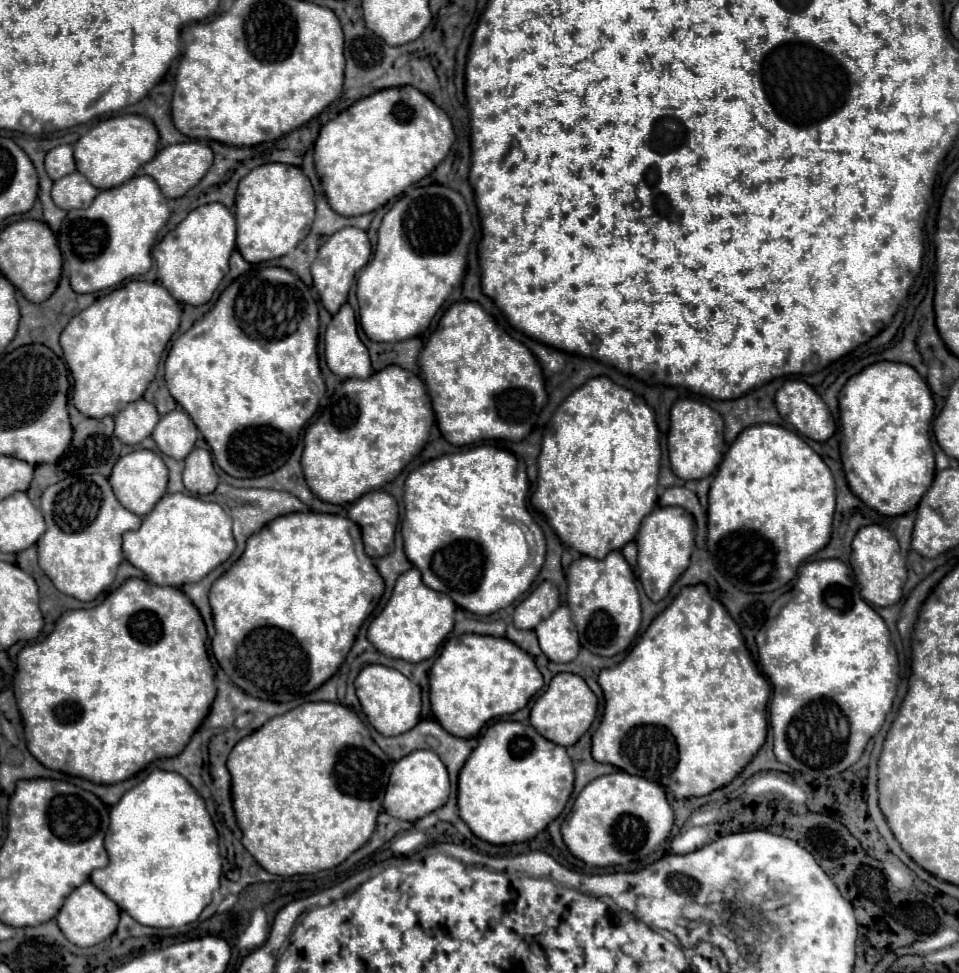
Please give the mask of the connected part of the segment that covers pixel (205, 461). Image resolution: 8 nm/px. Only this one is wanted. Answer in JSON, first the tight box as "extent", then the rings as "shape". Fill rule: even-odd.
{"extent":[184,448,218,494],"shape":[[[194,448],[186,456],[184,486],[192,494],[210,494],[218,486],[218,474],[212,464],[212,456],[204,448]]]}

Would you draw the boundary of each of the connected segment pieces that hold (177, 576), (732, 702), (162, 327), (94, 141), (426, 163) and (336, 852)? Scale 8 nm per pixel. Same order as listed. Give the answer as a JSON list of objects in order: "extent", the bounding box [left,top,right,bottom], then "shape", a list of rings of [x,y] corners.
[{"extent":[122,492,236,588],"shape":[[[180,492],[164,494],[154,506],[154,510],[144,516],[142,526],[136,532],[124,532],[122,536],[122,552],[126,560],[138,570],[142,570],[150,582],[158,586],[174,586],[174,588],[202,580],[208,572],[212,572],[216,566],[228,560],[234,548],[236,542],[232,536],[232,518],[224,512],[224,508],[216,502],[204,502],[196,496],[188,496]]]},{"extent":[592,584,770,798],"shape":[[[704,584],[684,588],[678,598],[654,618],[628,656],[598,678],[606,708],[592,736],[592,756],[628,774],[668,788],[676,798],[704,796],[732,782],[760,750],[768,734],[766,706],[770,684],[750,658],[740,628],[726,608],[708,594]]]},{"extent":[60,280,180,418],"shape":[[[132,280],[106,296],[100,296],[92,306],[76,314],[60,336],[60,346],[64,360],[72,374],[72,404],[90,418],[114,416],[126,408],[126,404],[140,400],[148,384],[156,376],[158,362],[172,334],[180,326],[180,304],[170,296],[170,292],[158,282],[138,282]]]},{"extent":[74,114,158,190],"shape":[[[122,114],[108,120],[100,120],[86,136],[74,144],[74,160],[78,172],[82,172],[90,184],[98,190],[108,190],[130,180],[136,170],[152,160],[158,152],[158,130],[152,120],[138,114]]]},{"extent":[314,86,456,216],"shape":[[[412,86],[386,88],[358,100],[322,126],[314,144],[314,166],[332,210],[342,216],[360,216],[374,212],[388,200],[400,196],[408,186],[428,176],[448,156],[454,138],[456,136],[448,114],[440,110],[426,94]]]},{"extent":[226,702,390,876],"shape":[[[306,702],[242,738],[232,748],[226,766],[232,776],[232,800],[244,848],[270,874],[294,876],[334,868],[370,840],[382,810],[390,760],[348,706]]]}]

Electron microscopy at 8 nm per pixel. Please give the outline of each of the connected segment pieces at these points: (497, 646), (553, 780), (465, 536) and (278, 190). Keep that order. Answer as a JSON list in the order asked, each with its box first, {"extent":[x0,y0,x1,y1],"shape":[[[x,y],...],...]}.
[{"extent":[429,634,544,738],"shape":[[[462,634],[450,638],[429,672],[429,699],[440,726],[458,738],[478,736],[484,724],[496,716],[522,710],[544,686],[542,674],[522,648],[508,638]]]},{"extent":[458,722,575,844],"shape":[[[494,722],[488,726],[486,734],[480,738],[478,746],[472,750],[468,760],[464,762],[458,776],[458,808],[460,818],[468,824],[468,828],[484,842],[490,844],[516,844],[534,838],[540,834],[566,806],[575,772],[572,760],[566,754],[564,746],[552,744],[544,740],[532,726],[522,722]]]},{"extent":[402,444,546,614],"shape":[[[476,444],[469,445],[463,449],[454,452],[454,454],[446,454],[446,456],[440,456],[440,458],[434,458],[424,462],[419,468],[416,468],[408,478],[406,478],[406,484],[404,484],[403,502],[406,504],[406,514],[404,514],[404,520],[402,520],[402,536],[404,536],[404,550],[406,550],[406,556],[408,560],[422,572],[422,580],[426,586],[430,586],[432,590],[438,590],[438,592],[444,592],[448,594],[458,606],[462,606],[464,610],[470,610],[474,614],[492,614],[500,608],[506,608],[510,606],[514,600],[520,598],[520,594],[528,592],[534,578],[538,576],[540,568],[542,568],[542,562],[544,562],[544,552],[546,552],[546,542],[544,542],[544,534],[542,530],[538,528],[538,524],[532,520],[530,511],[526,500],[528,499],[528,477],[526,473],[526,466],[524,462],[514,456],[512,452],[508,450],[502,450],[502,448],[496,448],[496,446],[490,444]]]},{"extent":[236,164,314,264],"shape":[[[264,164],[238,184],[236,192],[236,248],[250,264],[286,256],[304,240],[314,222],[314,188],[298,166]]]}]

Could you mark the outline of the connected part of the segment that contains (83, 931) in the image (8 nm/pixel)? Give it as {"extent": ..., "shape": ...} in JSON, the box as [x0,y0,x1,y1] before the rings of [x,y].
{"extent":[56,882,120,946],"shape":[[[84,882],[68,900],[64,902],[64,908],[60,908],[56,922],[62,930],[62,934],[76,946],[94,946],[106,938],[110,938],[118,926],[120,918],[120,908],[102,892],[98,890],[92,882]]]}

